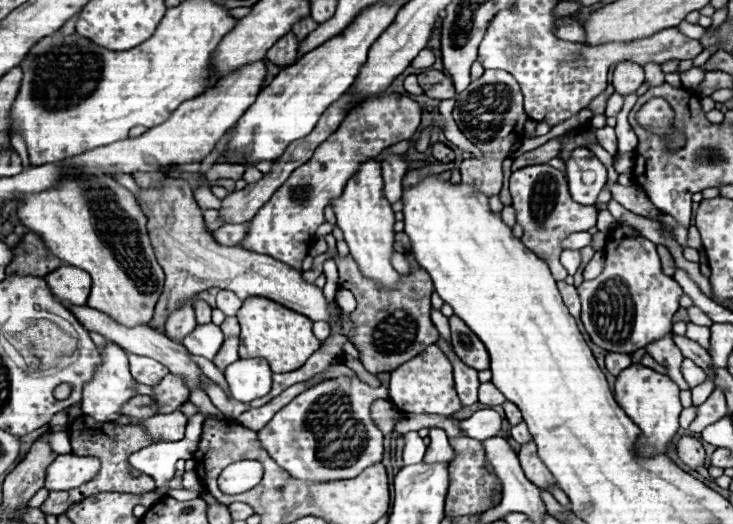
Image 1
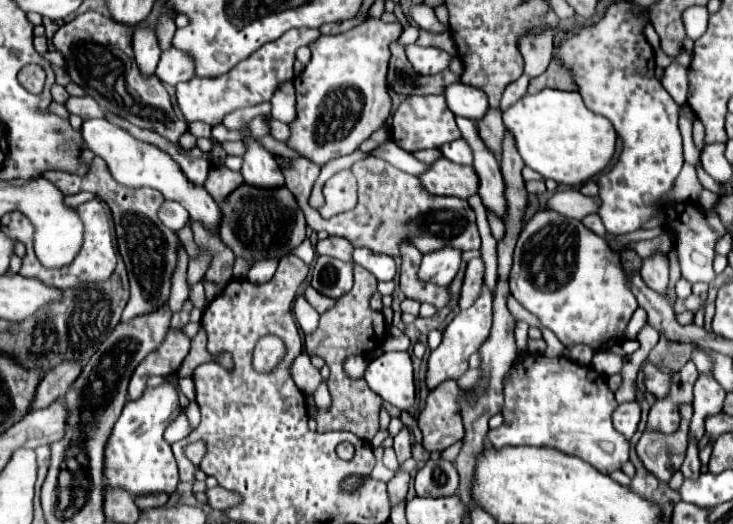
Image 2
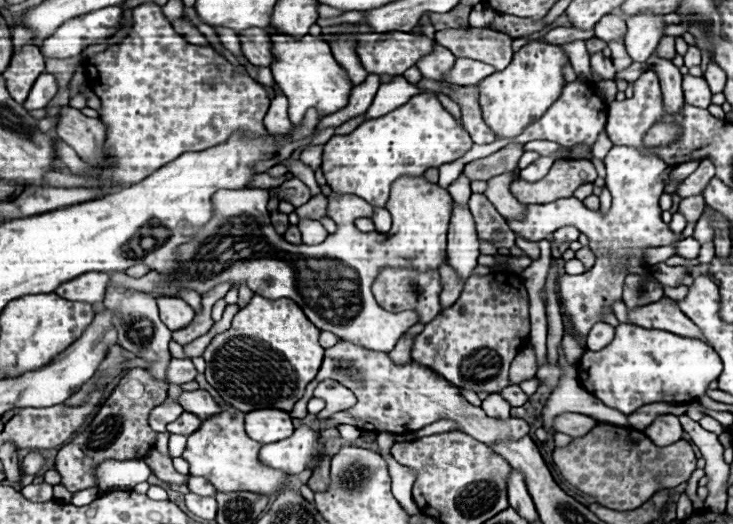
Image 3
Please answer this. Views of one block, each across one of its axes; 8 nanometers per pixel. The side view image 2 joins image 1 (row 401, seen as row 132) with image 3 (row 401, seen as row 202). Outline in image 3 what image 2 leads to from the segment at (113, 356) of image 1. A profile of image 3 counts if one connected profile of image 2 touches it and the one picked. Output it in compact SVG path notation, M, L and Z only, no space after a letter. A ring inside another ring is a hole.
M206 390L182 392L178 400L180 400L180 404L182 404L182 408L186 412L196 414L200 420L206 420L210 416L216 416L216 412L224 412L222 406Z

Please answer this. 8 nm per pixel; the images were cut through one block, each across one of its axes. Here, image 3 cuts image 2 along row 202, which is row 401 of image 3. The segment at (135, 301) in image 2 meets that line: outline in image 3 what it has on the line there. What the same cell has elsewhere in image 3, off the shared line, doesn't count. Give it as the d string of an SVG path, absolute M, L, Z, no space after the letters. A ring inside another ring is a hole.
M132 368L120 380L112 396L100 406L94 420L76 434L68 444L58 450L56 470L60 472L62 486L68 492L78 492L90 486L96 486L92 470L104 460L140 460L150 448L154 448L156 432L148 426L148 414L154 406L162 404L168 396L168 384L154 380L146 368Z

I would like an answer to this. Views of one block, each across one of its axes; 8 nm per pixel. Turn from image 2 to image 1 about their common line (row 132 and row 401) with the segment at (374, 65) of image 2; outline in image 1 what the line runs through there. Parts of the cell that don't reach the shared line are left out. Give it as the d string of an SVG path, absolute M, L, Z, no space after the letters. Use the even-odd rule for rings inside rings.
M338 376L302 392L280 408L274 418L258 430L258 440L270 458L298 480L326 482L354 478L366 466L382 462L384 436L370 418L374 398L388 398L388 388L380 386L374 390L362 382L356 384L356 378Z

